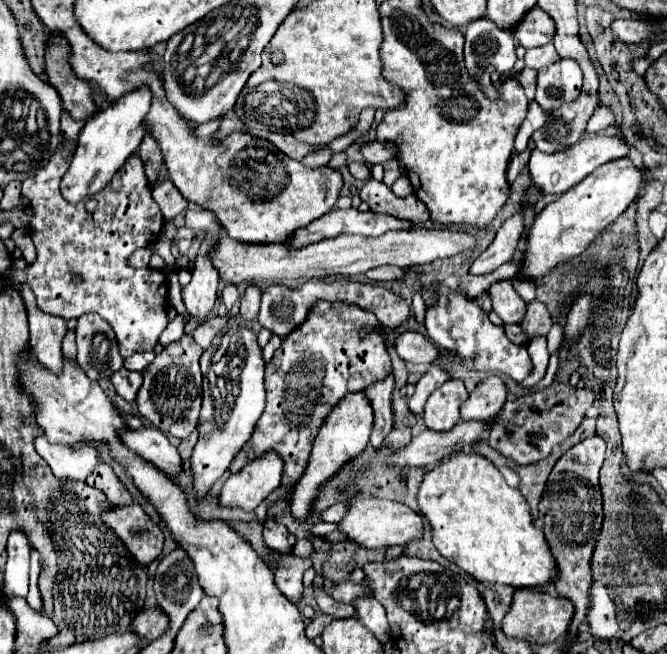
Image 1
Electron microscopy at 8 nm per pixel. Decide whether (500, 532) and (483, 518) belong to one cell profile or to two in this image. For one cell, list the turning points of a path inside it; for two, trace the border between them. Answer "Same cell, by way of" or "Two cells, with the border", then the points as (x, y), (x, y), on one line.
Same cell, by way of (498, 533)

